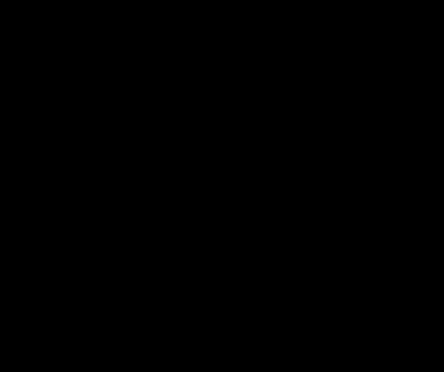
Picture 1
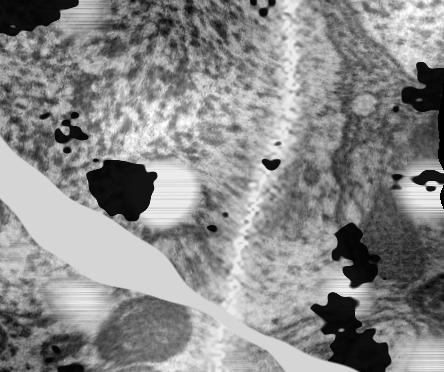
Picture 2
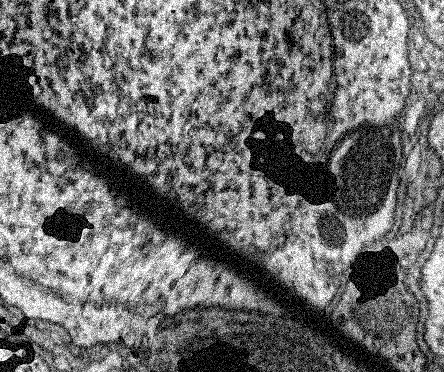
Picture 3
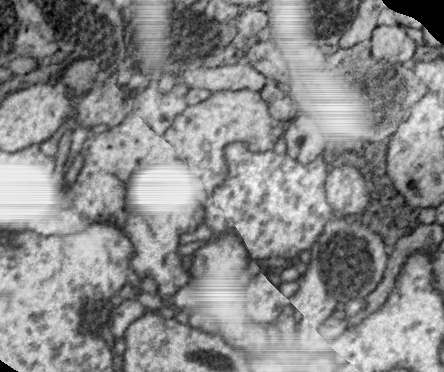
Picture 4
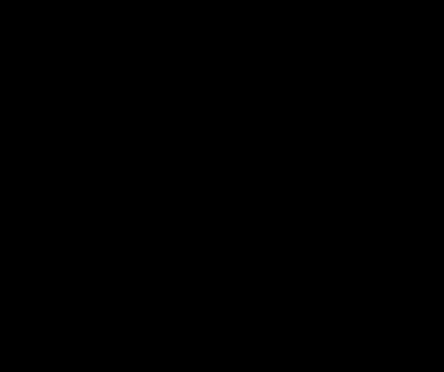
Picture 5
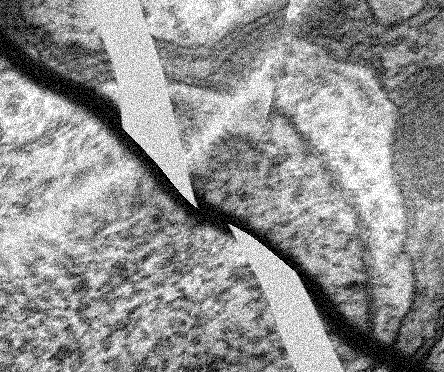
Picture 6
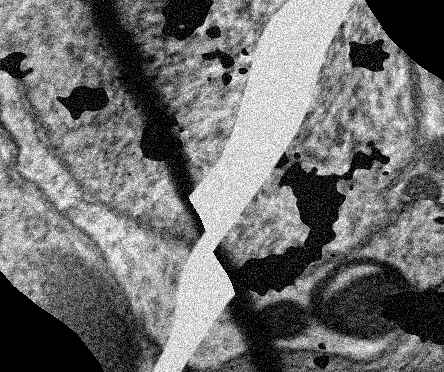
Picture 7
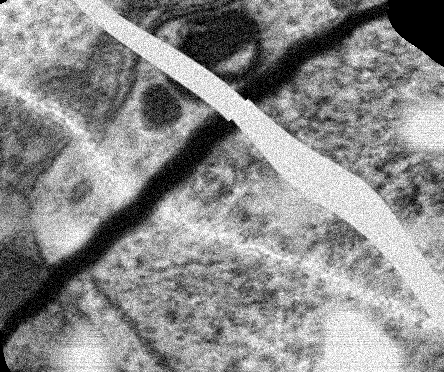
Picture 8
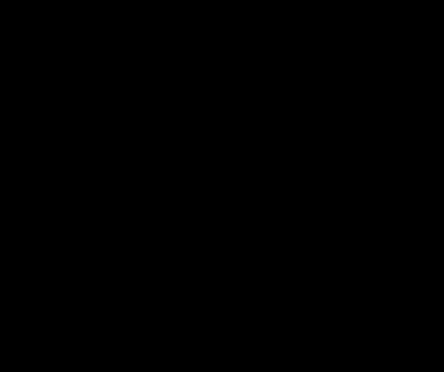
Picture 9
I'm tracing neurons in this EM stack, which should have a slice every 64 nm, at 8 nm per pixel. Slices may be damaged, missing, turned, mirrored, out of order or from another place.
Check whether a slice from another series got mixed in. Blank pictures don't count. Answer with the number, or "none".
4

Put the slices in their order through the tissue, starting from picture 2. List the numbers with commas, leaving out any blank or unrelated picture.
2, 3, 7, 8, 6

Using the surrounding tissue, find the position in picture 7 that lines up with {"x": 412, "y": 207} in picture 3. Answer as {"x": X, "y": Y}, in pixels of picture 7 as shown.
{"x": 406, "y": 364}

